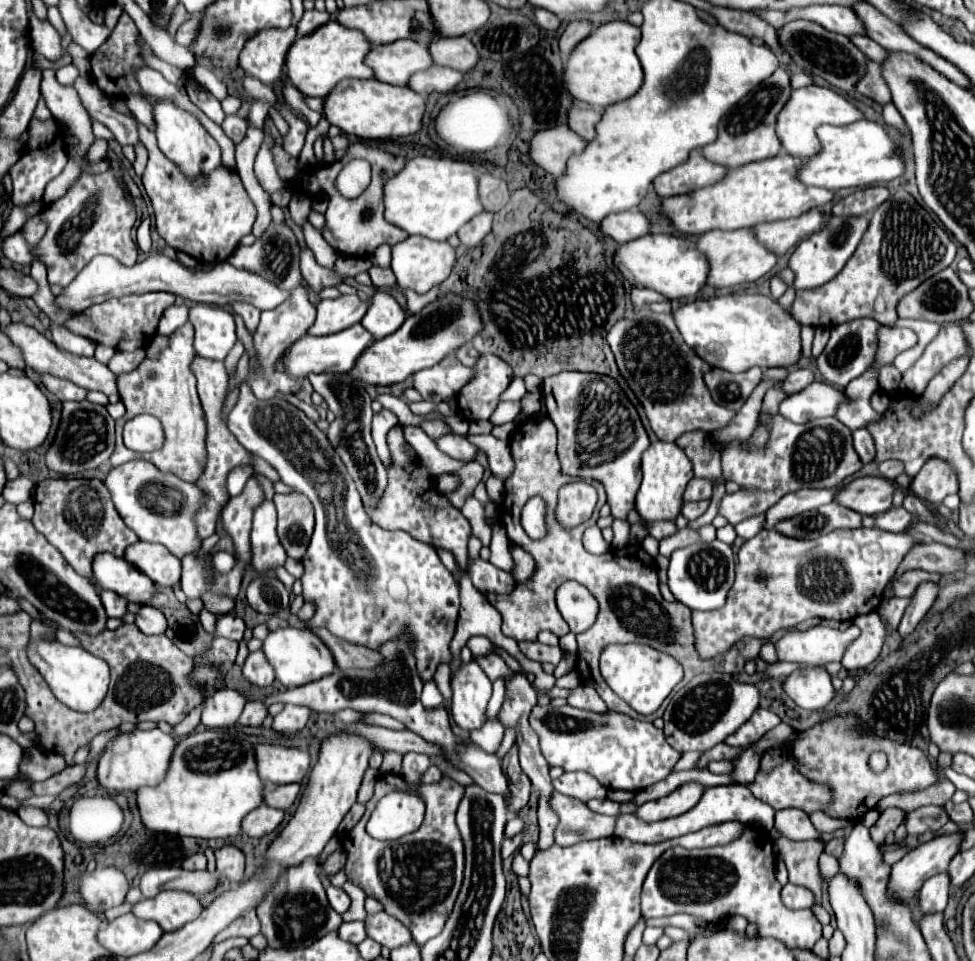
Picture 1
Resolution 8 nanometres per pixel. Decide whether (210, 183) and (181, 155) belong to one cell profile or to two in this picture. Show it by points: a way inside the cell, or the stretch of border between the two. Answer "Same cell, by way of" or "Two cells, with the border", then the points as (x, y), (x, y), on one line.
Two cells, with the border (153, 131), (159, 150), (189, 176), (196, 177), (200, 173), (208, 174), (223, 166)

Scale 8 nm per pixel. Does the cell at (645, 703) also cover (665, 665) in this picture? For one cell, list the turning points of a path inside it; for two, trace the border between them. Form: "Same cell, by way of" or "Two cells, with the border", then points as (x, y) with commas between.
Same cell, by way of (650, 707)

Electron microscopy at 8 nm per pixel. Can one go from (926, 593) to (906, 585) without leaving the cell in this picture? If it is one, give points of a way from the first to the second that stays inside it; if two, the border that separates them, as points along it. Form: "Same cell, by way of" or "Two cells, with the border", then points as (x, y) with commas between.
Two cells, with the border (910, 599), (914, 597), (917, 588), (919, 588), (919, 586), (923, 582), (930, 582), (934, 583), (934, 585), (940, 585)

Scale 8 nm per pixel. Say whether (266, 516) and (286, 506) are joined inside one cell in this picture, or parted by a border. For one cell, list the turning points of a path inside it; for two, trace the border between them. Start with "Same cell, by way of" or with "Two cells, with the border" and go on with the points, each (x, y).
Two cells, with the border (275, 504), (276, 511), (278, 514), (276, 531), (281, 546), (283, 546), (283, 548), (285, 549), (285, 552), (287, 553), (288, 557)

